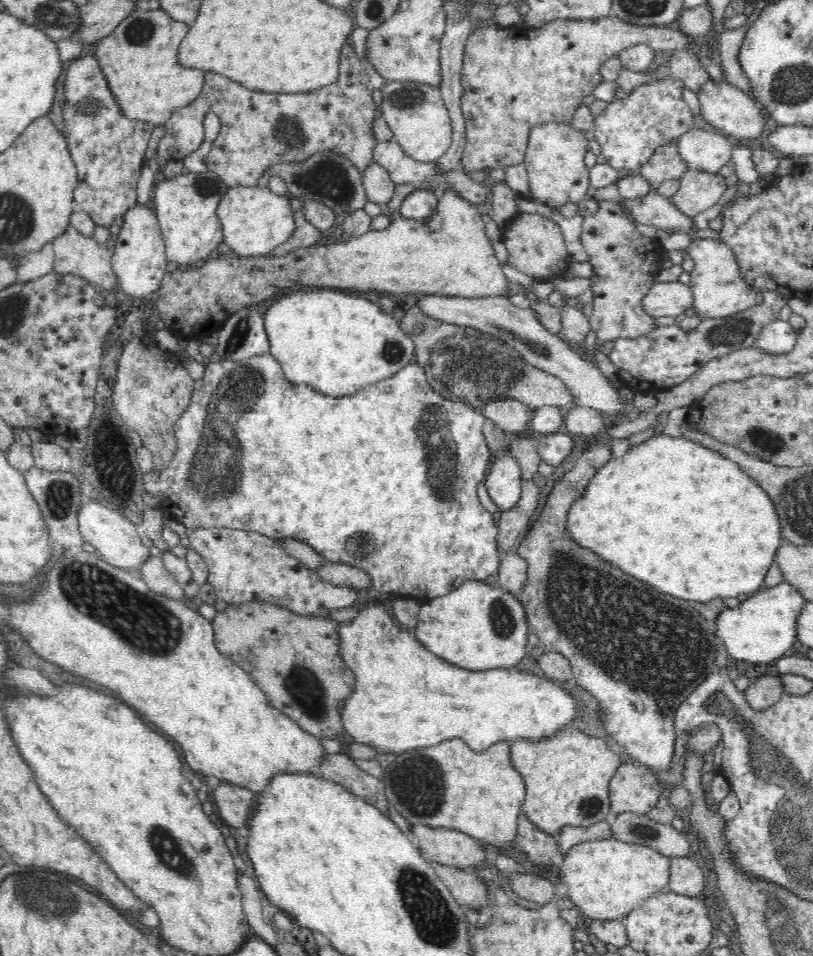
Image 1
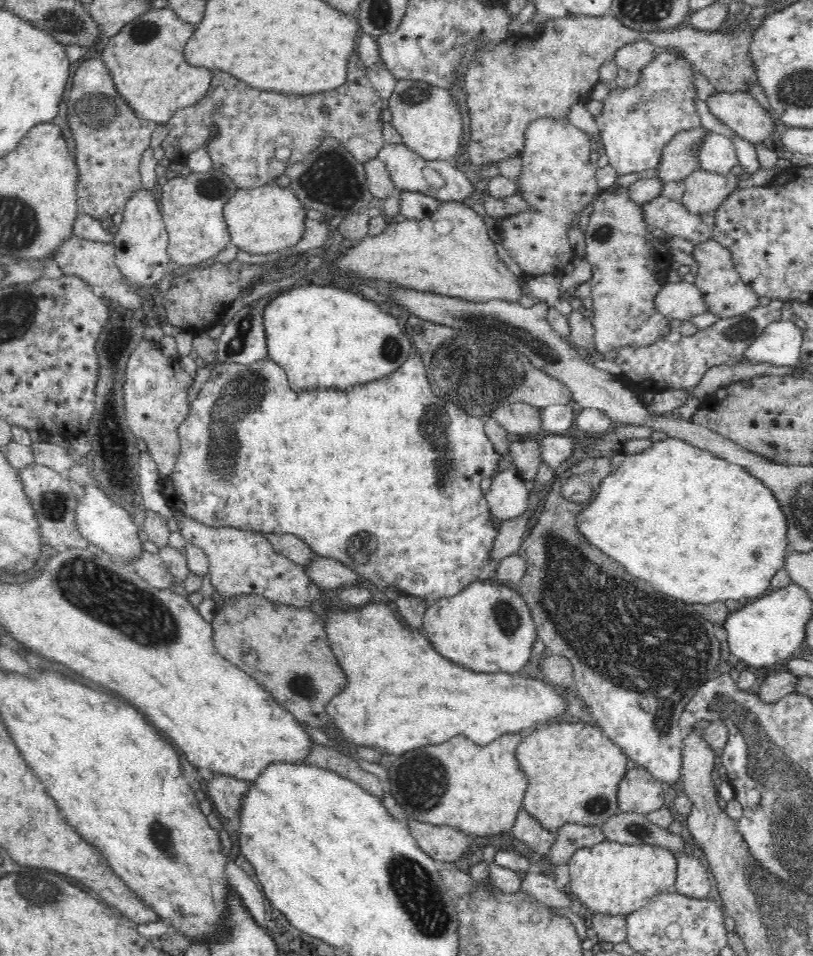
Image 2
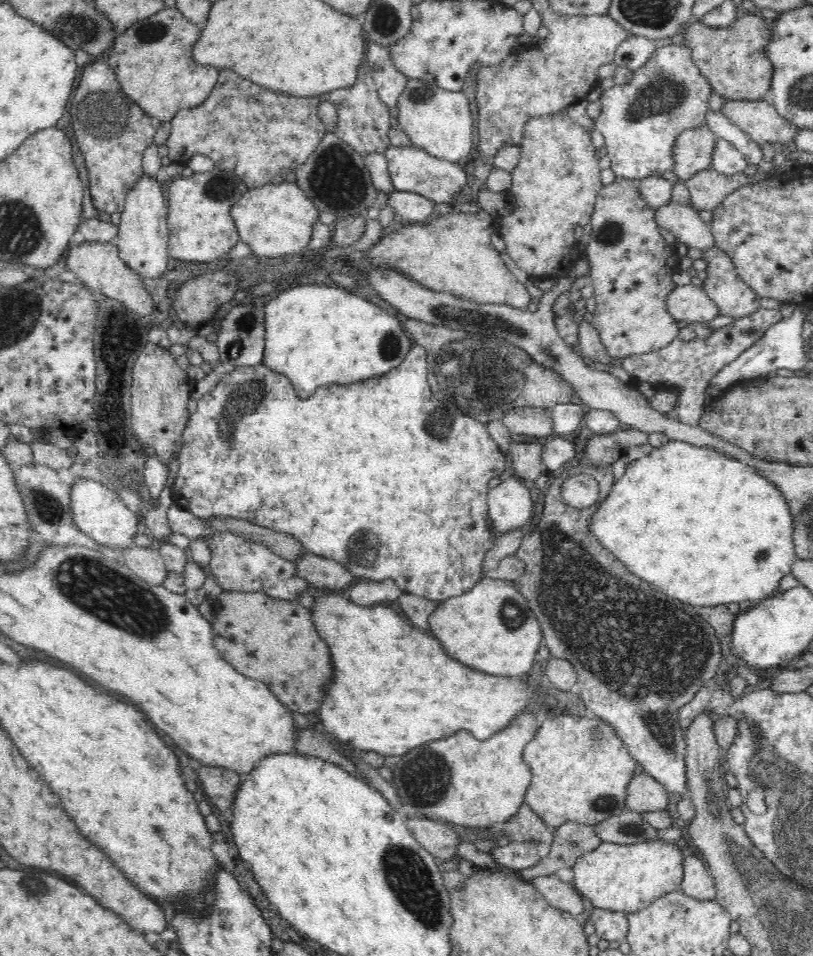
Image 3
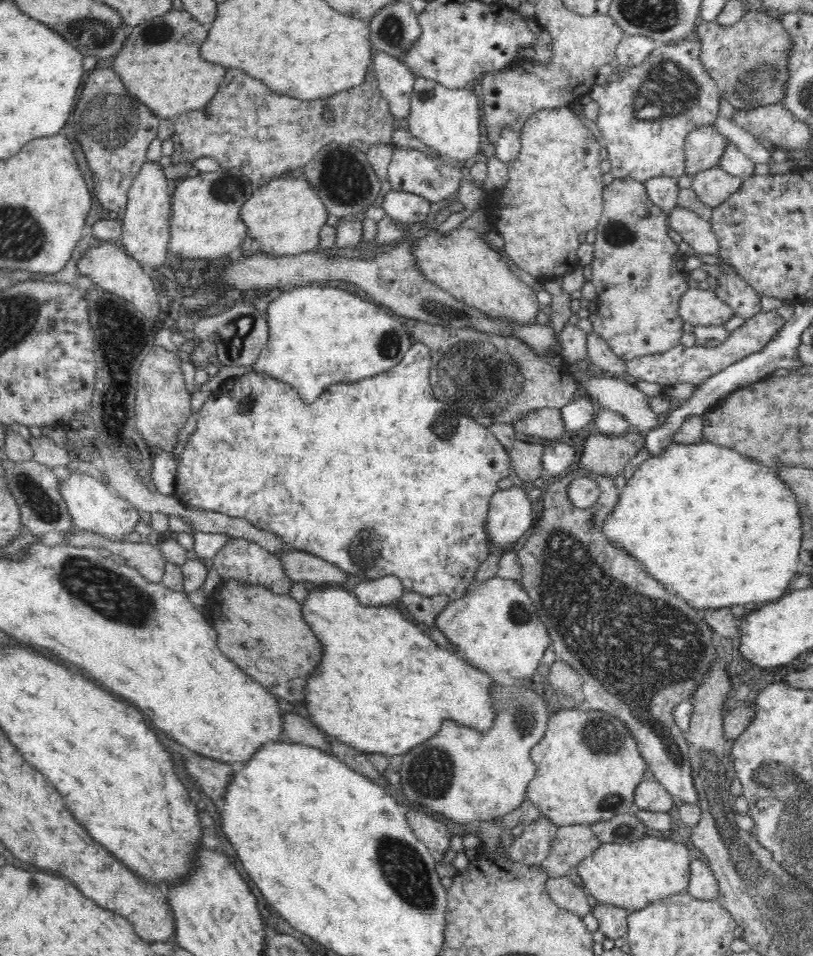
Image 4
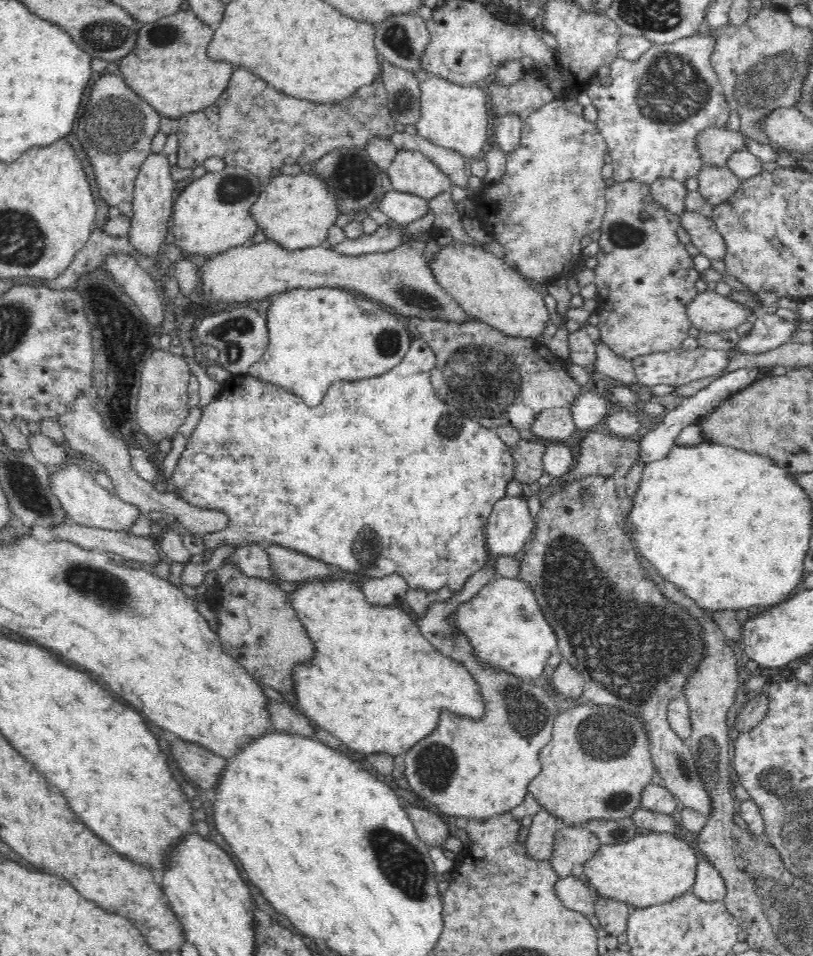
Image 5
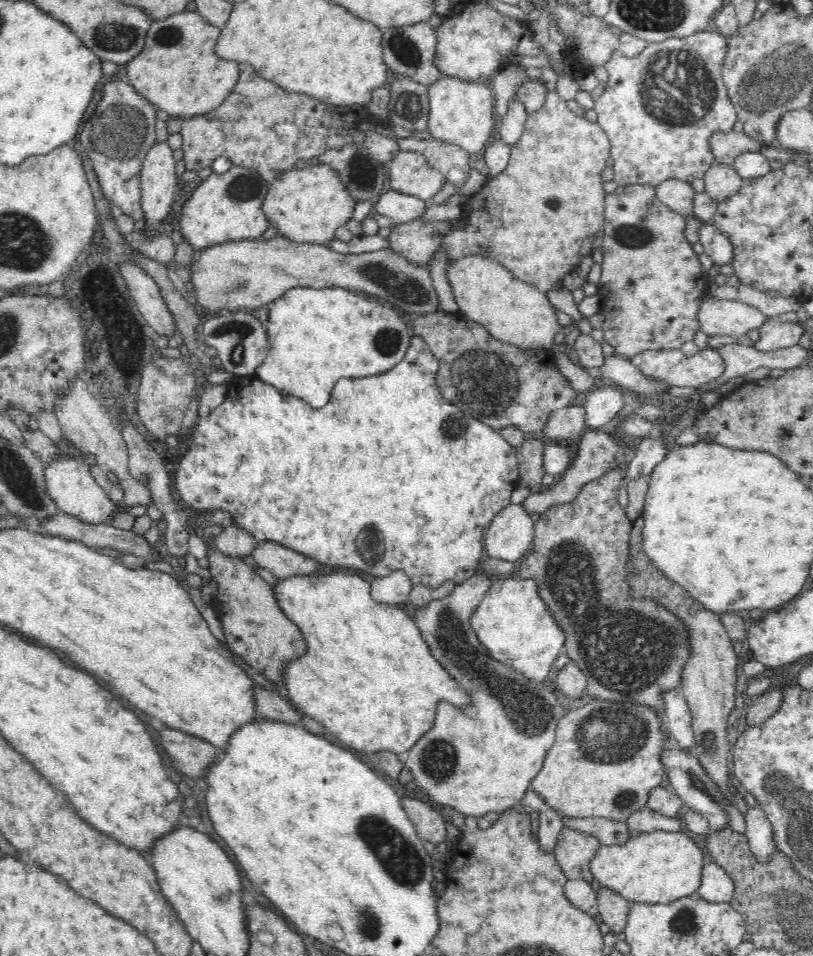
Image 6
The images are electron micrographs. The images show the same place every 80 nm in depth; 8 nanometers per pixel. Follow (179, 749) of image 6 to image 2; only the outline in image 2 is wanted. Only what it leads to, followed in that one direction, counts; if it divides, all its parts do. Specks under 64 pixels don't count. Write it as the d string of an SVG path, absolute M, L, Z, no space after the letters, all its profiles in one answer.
M214 772L211 779L203 782L206 796L210 796L216 810L226 819L240 818L241 800L249 785L248 781Z

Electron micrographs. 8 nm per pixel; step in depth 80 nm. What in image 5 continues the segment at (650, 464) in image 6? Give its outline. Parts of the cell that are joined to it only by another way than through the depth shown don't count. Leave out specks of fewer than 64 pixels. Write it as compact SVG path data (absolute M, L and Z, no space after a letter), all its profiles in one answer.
M758 367L750 369L739 369L732 373L727 373L725 376L718 378L716 381L711 382L707 387L699 390L699 392L691 397L686 398L675 410L668 412L663 416L663 421L658 424L658 427L649 431L645 435L642 435L640 439L637 439L639 443L639 460L645 465L648 462L654 462L655 459L662 459L670 452L671 446L675 444L675 438L678 433L689 424L694 424L699 421L701 417L706 414L714 413L720 403L726 398L729 398L733 393L736 393L743 388L746 388L750 383L754 381L762 380L768 376L771 368Z

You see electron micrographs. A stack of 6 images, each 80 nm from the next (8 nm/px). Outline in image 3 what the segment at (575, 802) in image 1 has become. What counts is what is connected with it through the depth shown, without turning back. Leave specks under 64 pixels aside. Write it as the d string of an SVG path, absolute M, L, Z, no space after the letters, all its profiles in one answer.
M552 715L544 718L534 738L522 748L522 760L530 768L531 781L525 794L525 803L548 829L554 830L567 823L596 826L608 817L627 810L626 788L634 778L637 762L626 750L626 745L614 734L606 721L591 715Z

